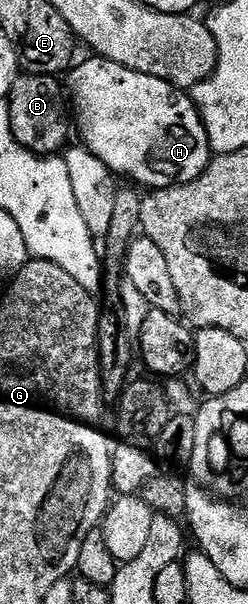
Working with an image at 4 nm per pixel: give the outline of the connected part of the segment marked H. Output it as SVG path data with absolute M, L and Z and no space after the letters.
M97 55L76 63L66 80L72 111L77 111L82 145L107 164L114 175L162 190L197 179L209 166L213 153L205 122L188 91Z

